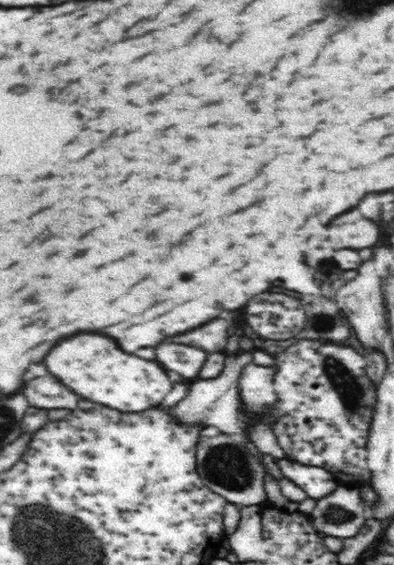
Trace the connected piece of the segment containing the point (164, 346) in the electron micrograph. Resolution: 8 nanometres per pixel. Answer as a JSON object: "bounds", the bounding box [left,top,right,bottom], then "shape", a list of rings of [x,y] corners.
{"bounds":[156,343,206,377],"shape":[[[160,343],[156,347],[156,361],[168,371],[182,373],[184,377],[196,377],[204,359],[206,353],[194,347],[176,345],[176,343]]]}

